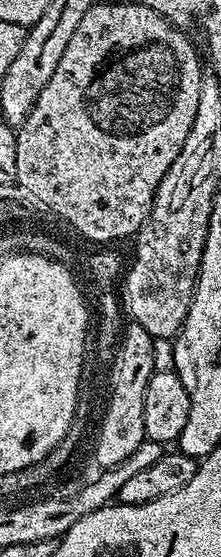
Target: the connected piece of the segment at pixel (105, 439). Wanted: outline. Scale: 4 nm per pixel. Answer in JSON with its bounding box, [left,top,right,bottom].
[96,323,157,469]

